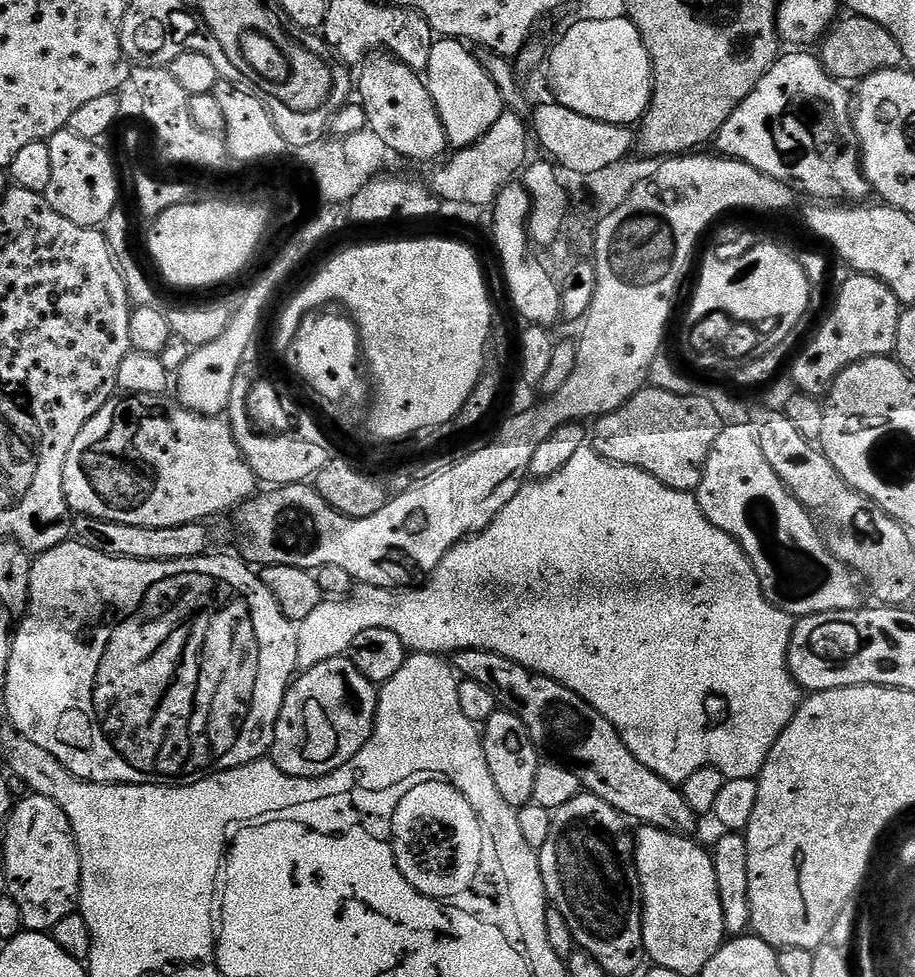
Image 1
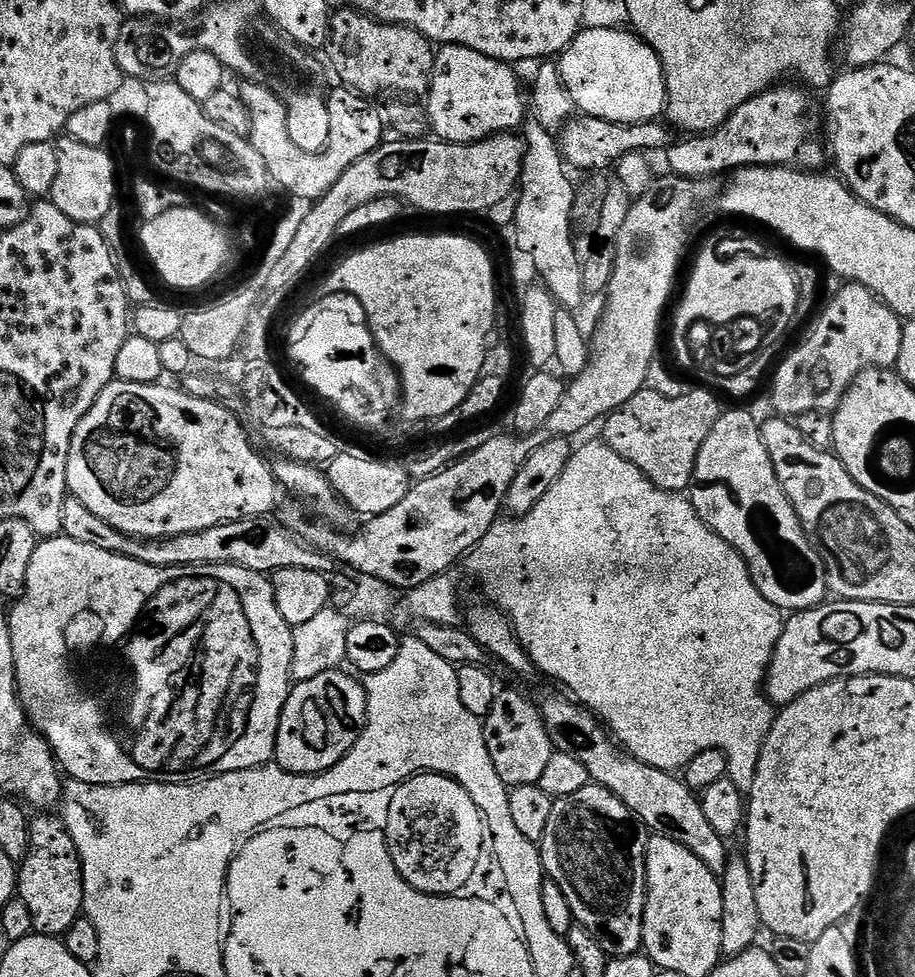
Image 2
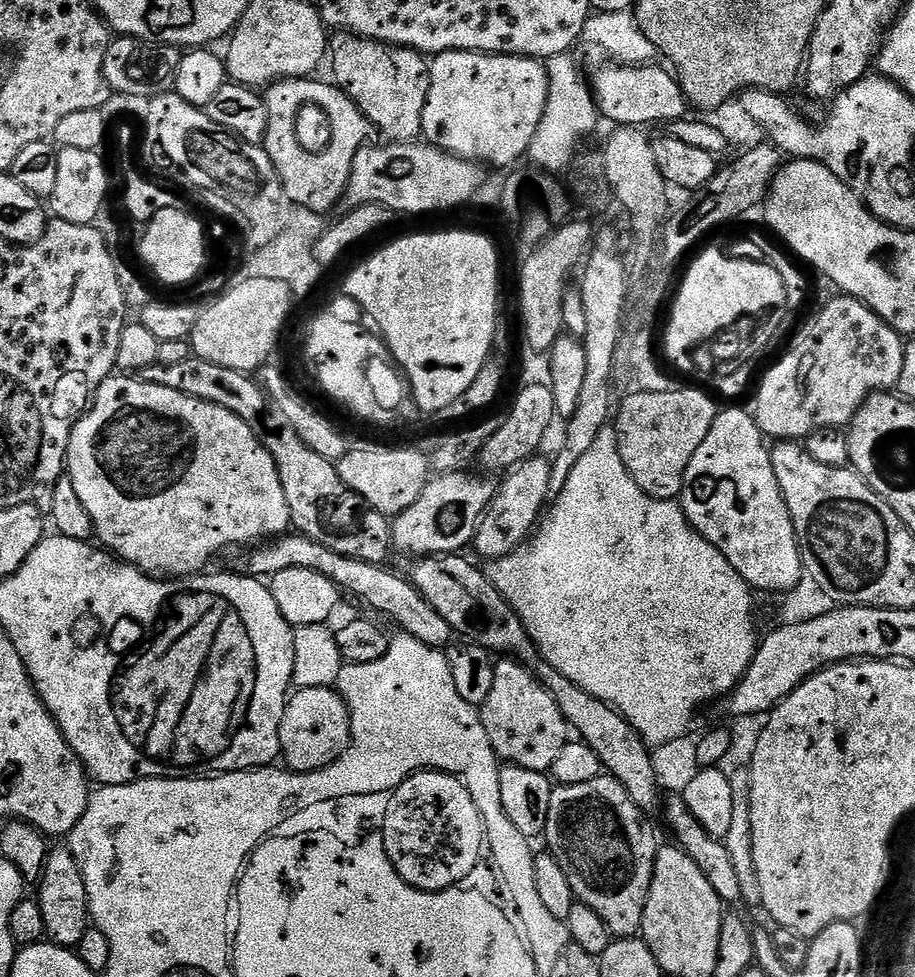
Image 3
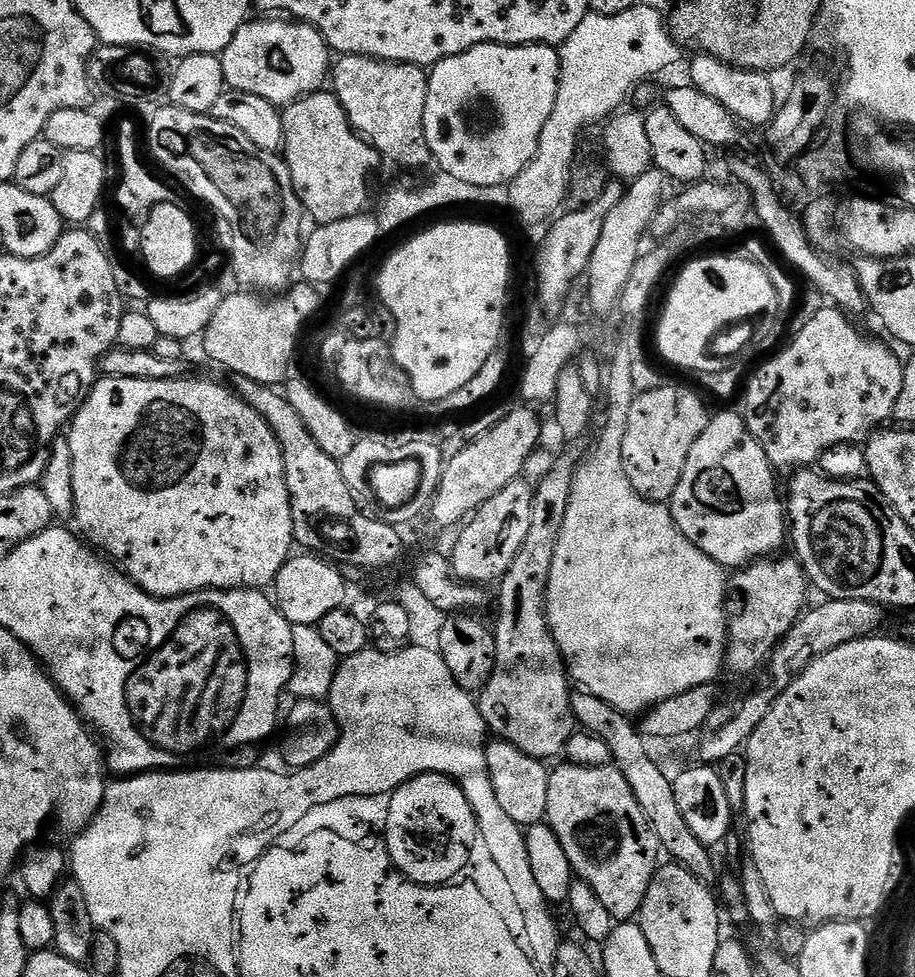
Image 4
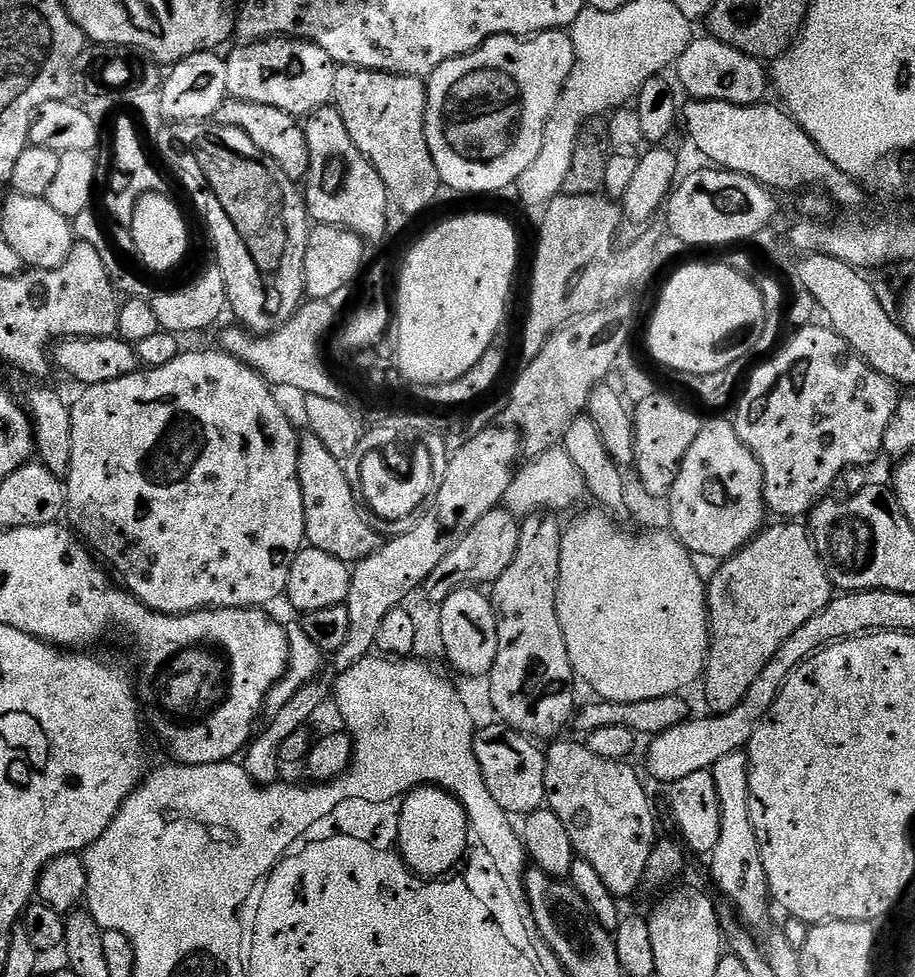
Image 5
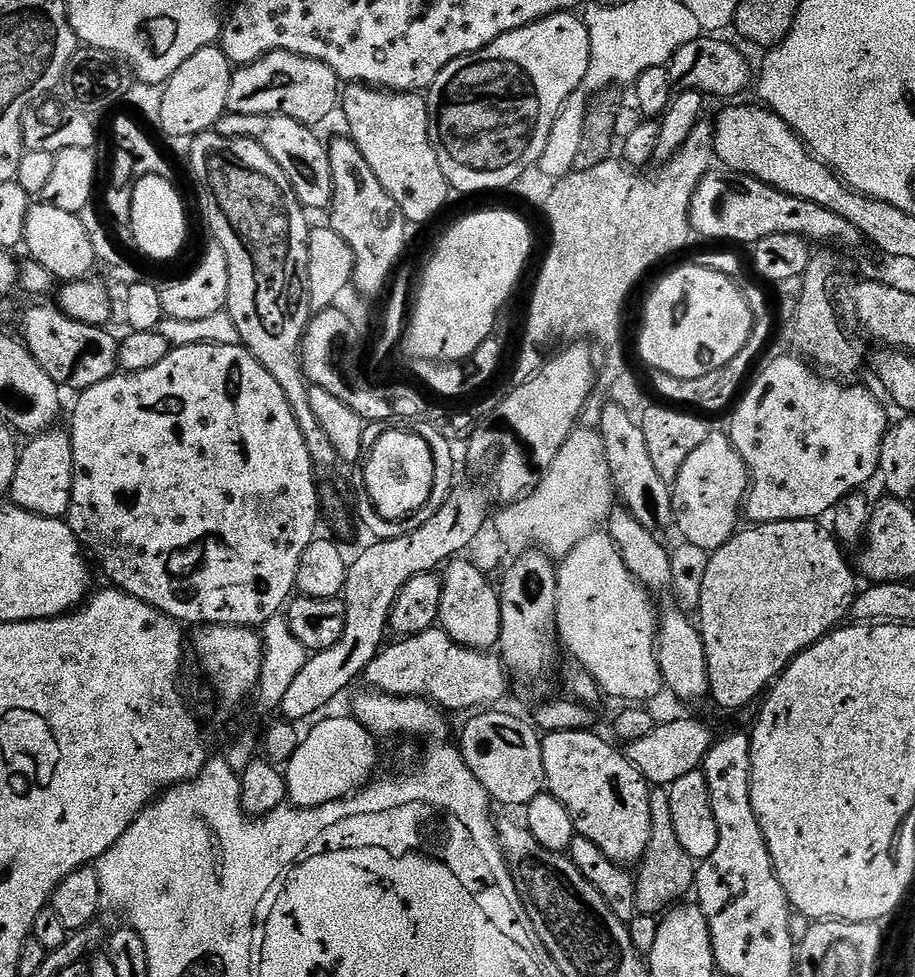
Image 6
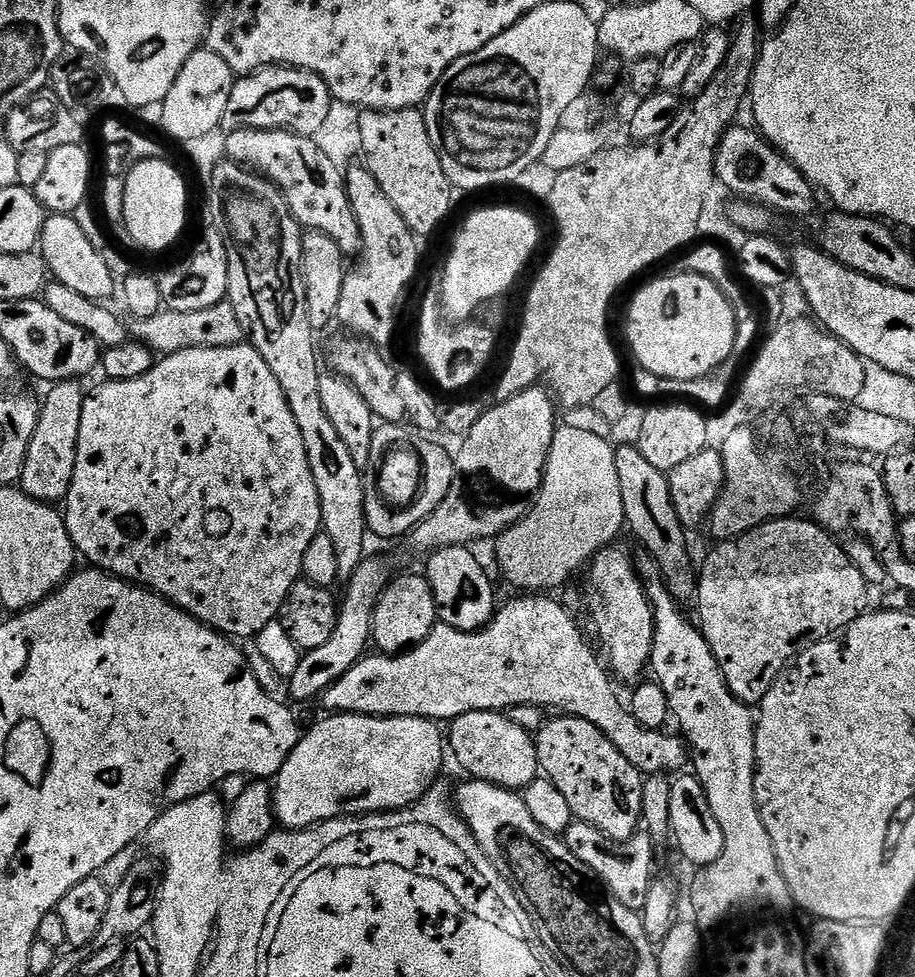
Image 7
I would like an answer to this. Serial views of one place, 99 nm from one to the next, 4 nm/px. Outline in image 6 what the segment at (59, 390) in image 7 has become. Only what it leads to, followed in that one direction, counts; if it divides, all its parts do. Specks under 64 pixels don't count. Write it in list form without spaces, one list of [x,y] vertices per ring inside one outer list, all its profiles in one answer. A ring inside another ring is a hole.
[[[53,426],[40,435],[31,437],[28,445],[19,449],[14,470],[14,482],[10,500],[13,505],[27,512],[33,512],[55,520],[67,517],[72,501],[72,475],[74,458],[72,457],[72,438],[60,426]]]

